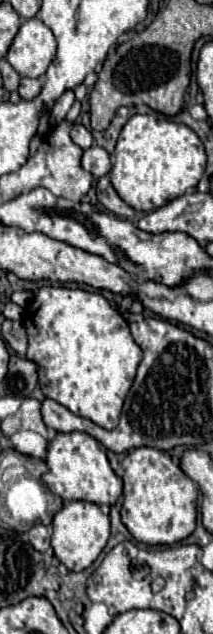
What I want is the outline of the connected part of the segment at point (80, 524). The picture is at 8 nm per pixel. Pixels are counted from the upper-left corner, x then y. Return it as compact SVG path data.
M71 501L53 517L53 535L51 535L51 547L57 555L57 559L75 573L81 573L87 569L103 551L110 536L110 520L95 503L87 501Z

